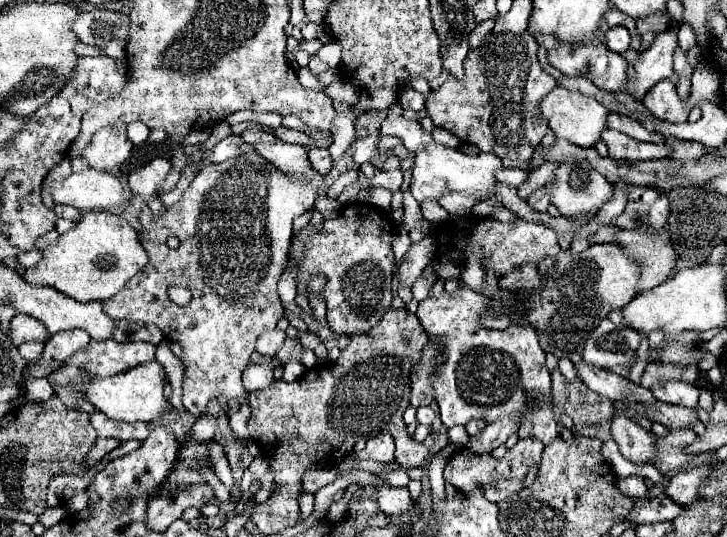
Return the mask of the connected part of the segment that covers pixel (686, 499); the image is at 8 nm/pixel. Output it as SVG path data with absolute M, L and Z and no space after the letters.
M702 466L702 468L688 468L678 472L676 476L672 476L670 484L666 486L664 494L668 498L672 498L676 504L680 506L688 506L690 502L694 502L696 492L698 492L698 484L702 482L702 478L710 472L710 468Z

